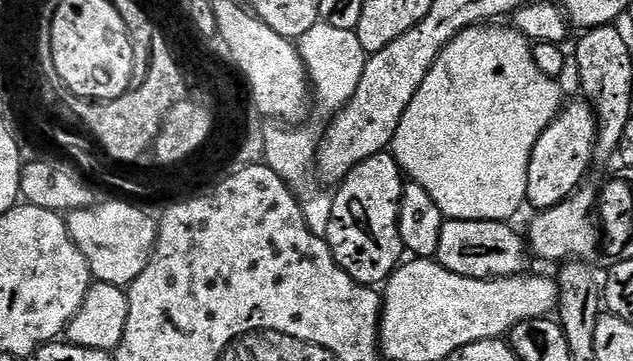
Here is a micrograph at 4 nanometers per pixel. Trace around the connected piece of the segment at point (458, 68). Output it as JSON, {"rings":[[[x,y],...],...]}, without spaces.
{"rings":[[[483,23],[477,24],[474,28],[462,30],[442,49],[434,62],[434,66],[430,66],[426,78],[422,78],[422,86],[418,86],[418,94],[414,94],[414,98],[410,98],[410,106],[406,106],[406,114],[402,114],[402,122],[398,122],[398,130],[394,134],[390,145],[392,157],[398,162],[400,171],[404,173],[411,183],[420,184],[422,190],[426,190],[426,194],[430,194],[430,198],[434,198],[434,202],[438,202],[438,206],[445,218],[450,220],[511,221],[513,219],[511,216],[520,207],[525,207],[528,199],[526,178],[530,170],[530,158],[532,157],[534,146],[538,142],[538,138],[542,138],[546,126],[550,126],[550,122],[554,122],[554,118],[560,115],[562,111],[560,88],[556,85],[559,83],[553,77],[542,74],[542,70],[538,70],[532,53],[533,41],[528,40],[520,32],[517,32],[515,27],[492,27],[496,26],[489,26],[487,23]]]}

